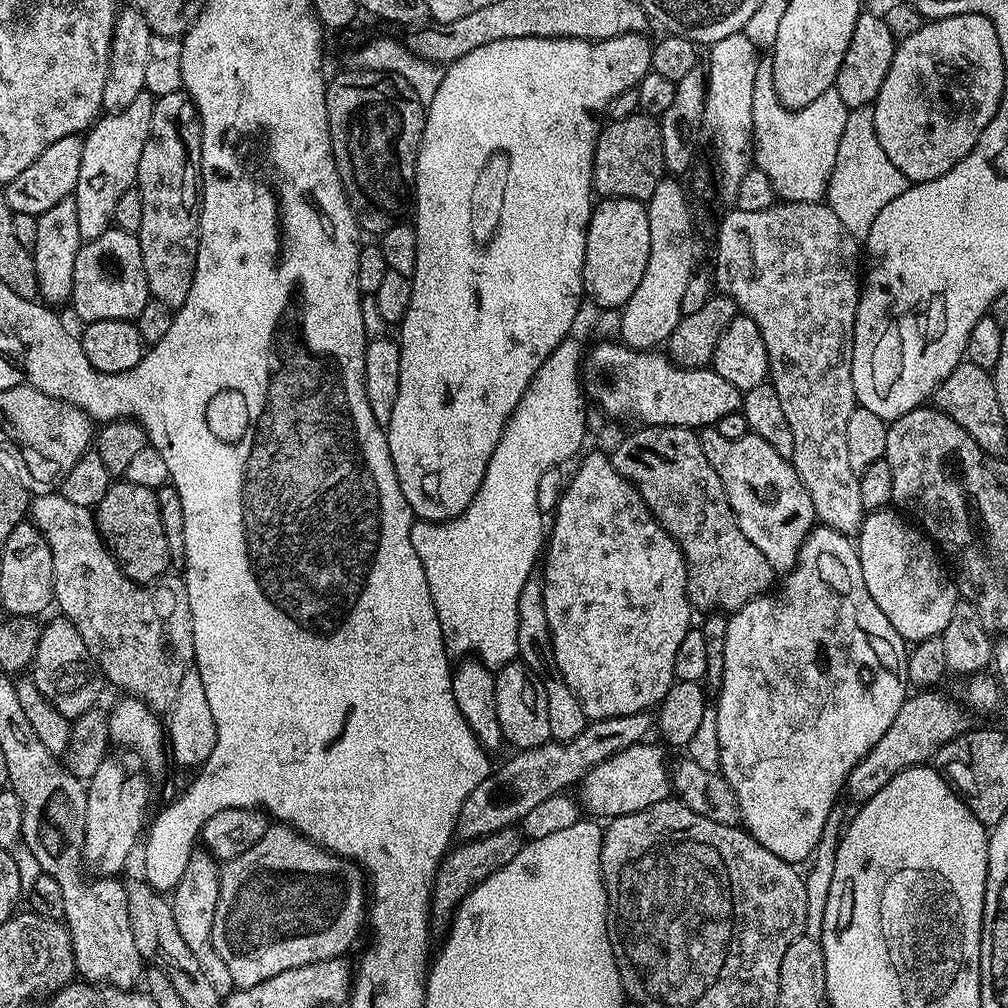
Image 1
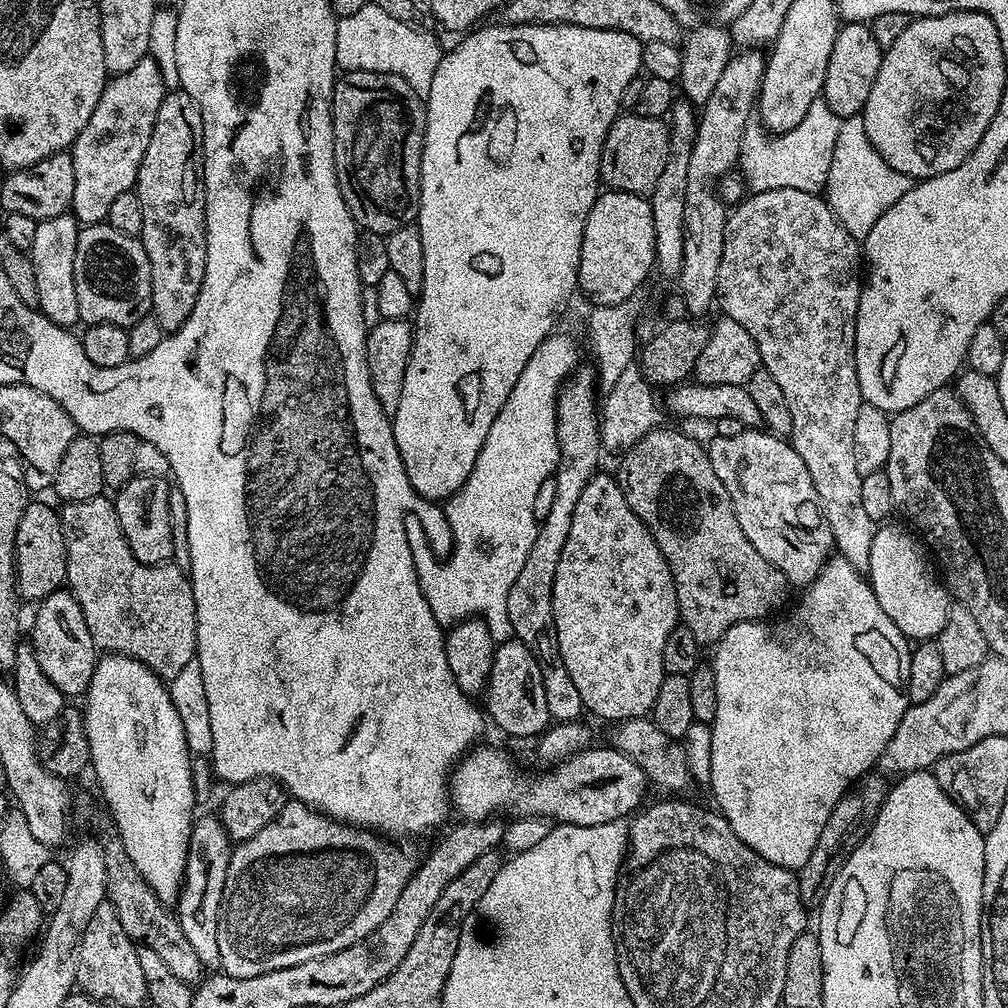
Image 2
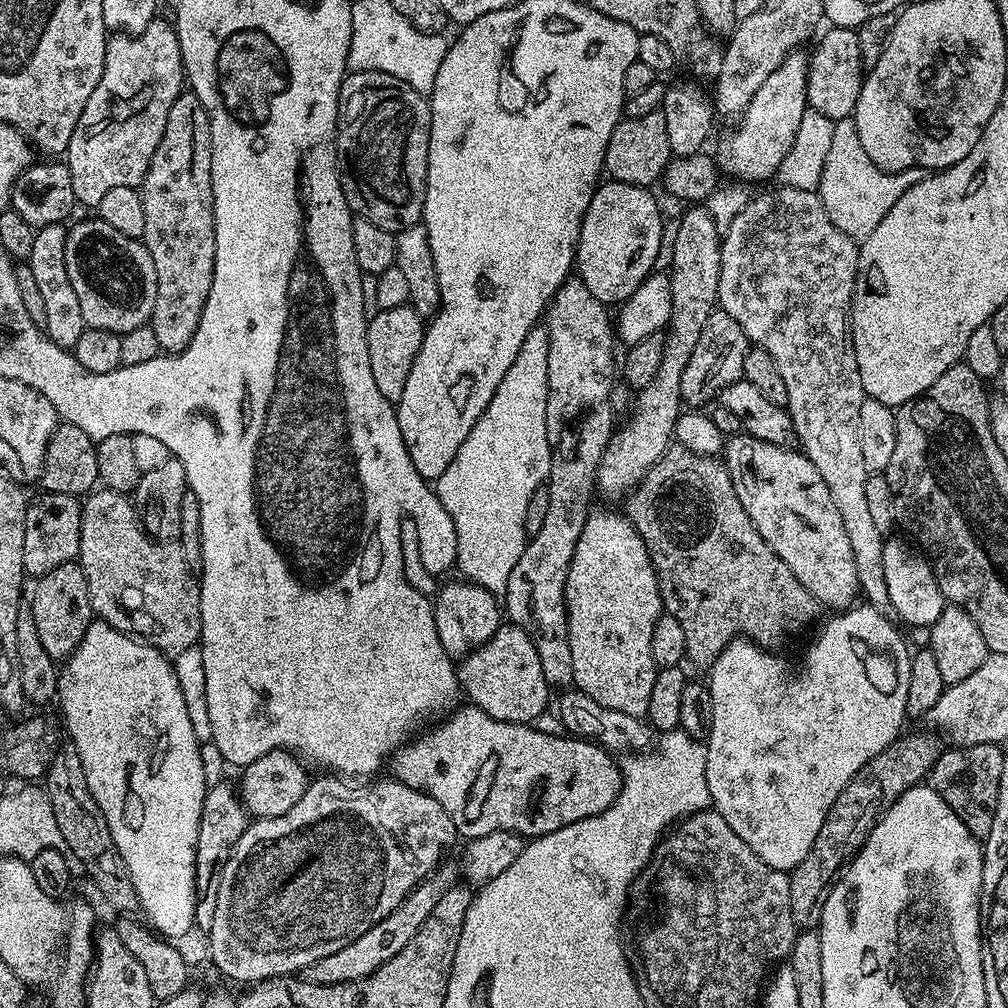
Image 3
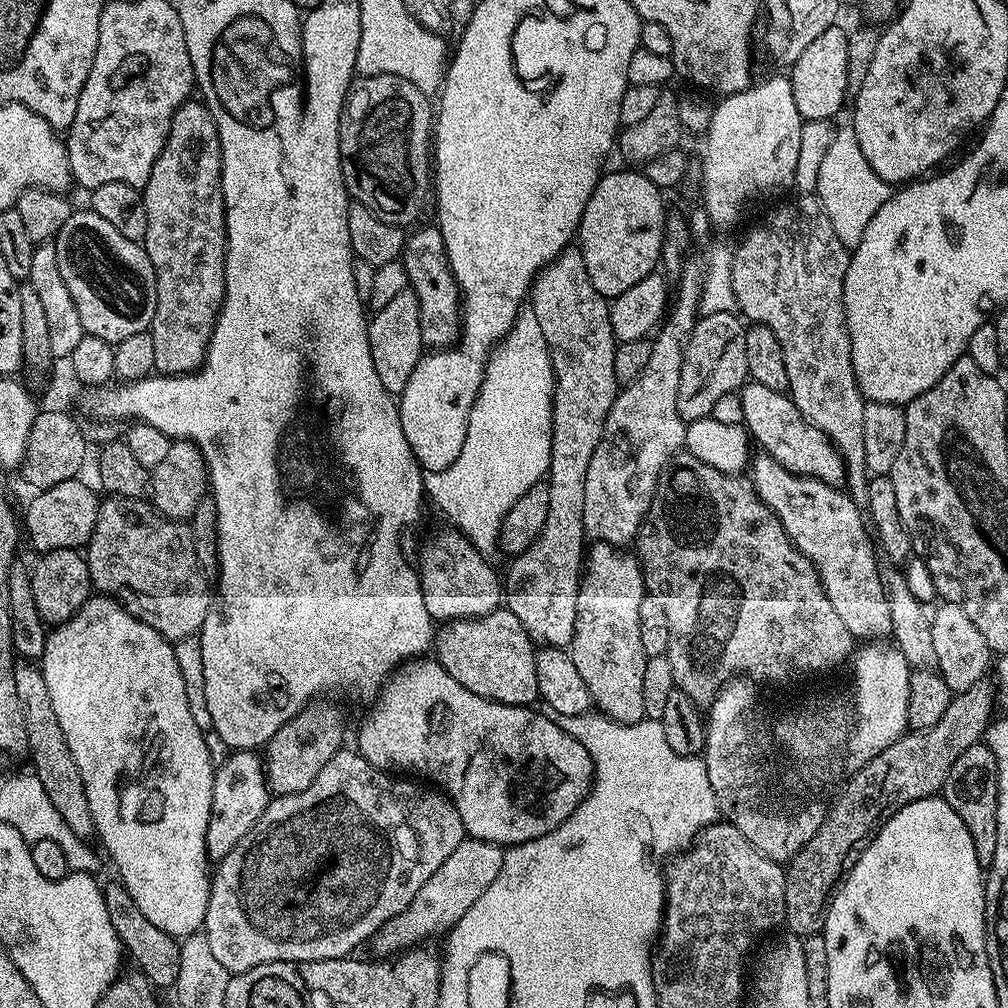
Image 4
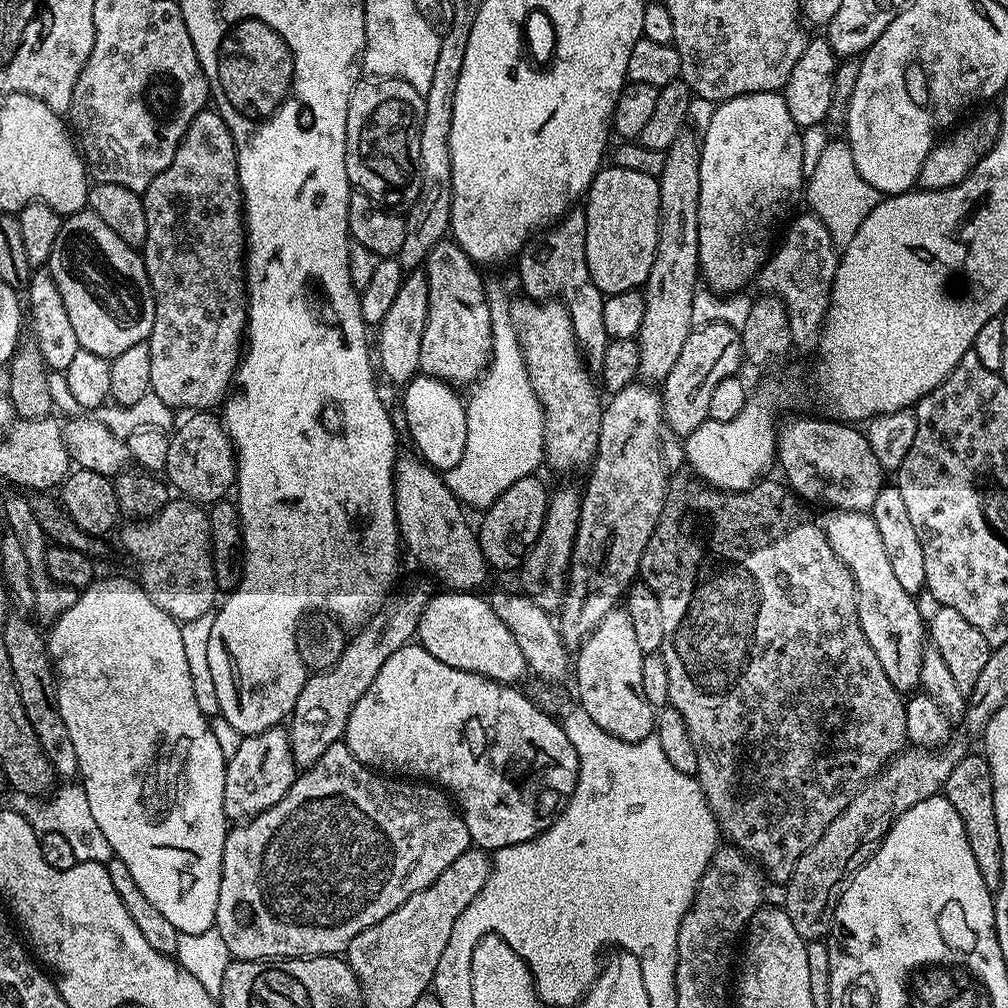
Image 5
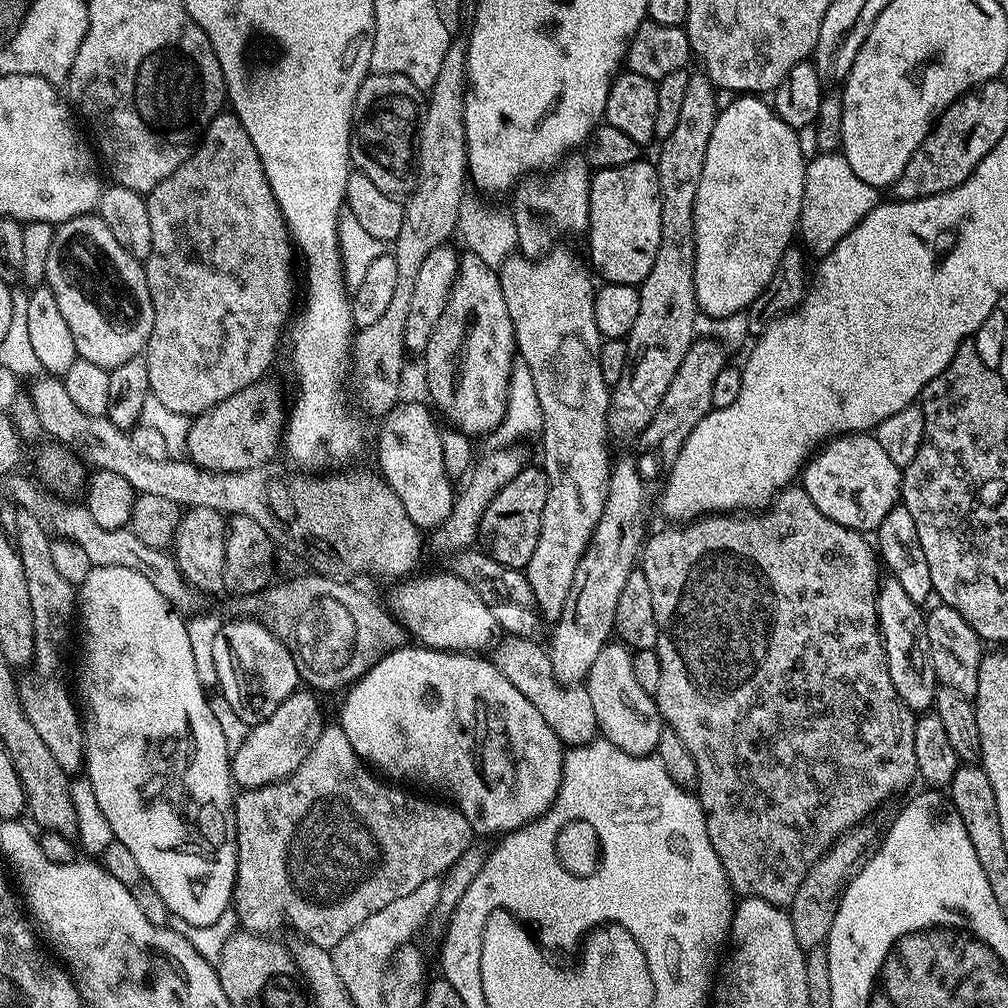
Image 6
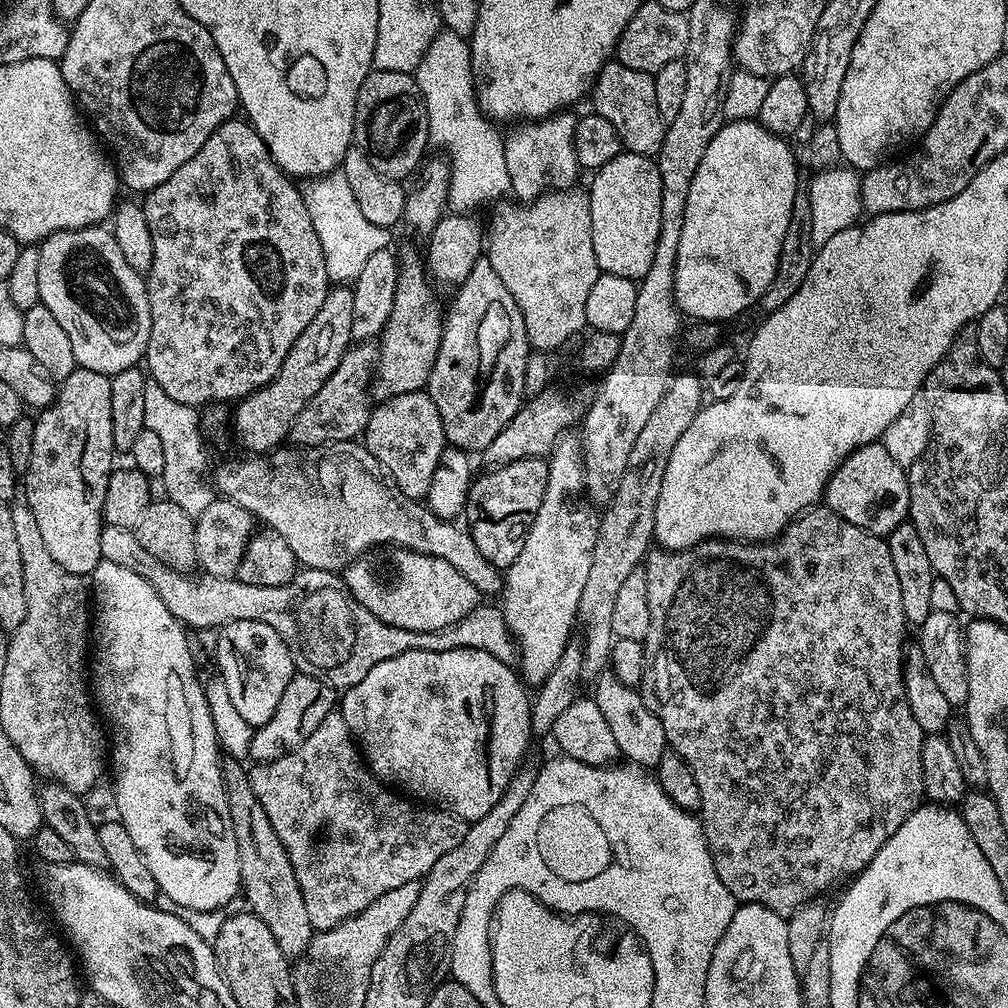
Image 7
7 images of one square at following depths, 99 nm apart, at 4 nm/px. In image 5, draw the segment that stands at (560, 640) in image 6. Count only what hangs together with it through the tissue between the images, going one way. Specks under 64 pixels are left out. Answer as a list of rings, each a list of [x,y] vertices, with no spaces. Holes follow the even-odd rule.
[[[633,382],[627,384],[622,390],[611,393],[612,400],[603,405],[604,413],[600,419],[600,434],[598,436],[598,446],[596,447],[596,457],[592,459],[588,485],[583,485],[582,499],[580,502],[580,521],[578,522],[578,534],[574,538],[574,550],[572,551],[572,565],[568,567],[568,587],[564,594],[564,603],[558,609],[558,627],[562,634],[562,642],[570,650],[579,649],[584,640],[597,626],[623,601],[628,587],[637,579],[642,562],[642,554],[646,550],[646,542],[650,542],[650,534],[654,534],[654,526],[658,526],[658,518],[662,514],[662,506],[668,497],[668,481],[677,471],[680,463],[685,463],[684,445],[668,428],[668,423],[664,420],[664,398],[659,391],[656,392],[651,383]]]

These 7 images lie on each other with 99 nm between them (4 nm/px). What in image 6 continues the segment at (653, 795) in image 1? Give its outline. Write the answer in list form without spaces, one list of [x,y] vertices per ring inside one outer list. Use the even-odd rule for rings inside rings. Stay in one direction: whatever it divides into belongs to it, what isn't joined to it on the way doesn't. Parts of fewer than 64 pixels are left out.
[[[423,646],[395,648],[387,656],[382,657],[362,679],[351,685],[343,696],[344,705],[340,708],[338,723],[346,734],[346,738],[350,738],[350,746],[354,746],[354,750],[361,760],[371,765],[377,773],[383,774],[389,781],[403,782],[408,785],[417,780],[418,783],[429,784],[430,787],[437,788],[440,792],[449,792],[453,796],[451,799],[454,801],[455,807],[460,809],[466,822],[470,822],[472,831],[477,837],[492,836],[495,832],[507,834],[516,828],[523,828],[530,821],[537,820],[543,812],[547,812],[556,800],[560,783],[564,777],[565,745],[561,743],[556,733],[551,732],[549,723],[542,718],[542,714],[538,714],[538,710],[534,710],[534,705],[506,679],[506,674],[498,671],[492,665],[491,659],[485,658],[483,655],[466,652],[439,652]]]

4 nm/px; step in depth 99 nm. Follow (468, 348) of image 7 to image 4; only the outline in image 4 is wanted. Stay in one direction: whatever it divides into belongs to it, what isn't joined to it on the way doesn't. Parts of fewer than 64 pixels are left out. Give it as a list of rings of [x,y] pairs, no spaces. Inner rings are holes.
[[[435,226],[419,228],[412,230],[417,230],[417,232],[409,231],[407,233],[402,259],[404,269],[408,275],[408,287],[414,290],[414,294],[418,298],[418,314],[422,322],[422,342],[425,349],[439,350],[455,344],[460,335],[462,327],[462,297],[460,295],[460,287],[456,285],[456,279],[450,270],[450,262],[446,254],[446,246],[442,242],[440,229]]]

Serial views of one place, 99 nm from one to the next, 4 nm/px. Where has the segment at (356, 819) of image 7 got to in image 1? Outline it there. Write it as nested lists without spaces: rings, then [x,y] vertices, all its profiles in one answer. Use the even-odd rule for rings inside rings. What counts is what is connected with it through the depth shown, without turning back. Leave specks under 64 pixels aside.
[[[283,822],[273,823],[266,834],[250,850],[246,850],[235,860],[225,863],[220,876],[220,905],[216,911],[216,953],[226,962],[226,970],[230,970],[230,978],[236,988],[258,986],[258,982],[266,982],[266,978],[274,978],[274,974],[282,974],[282,970],[294,970],[298,966],[306,966],[323,960],[335,960],[345,955],[344,951],[360,936],[360,927],[366,924],[366,909],[370,900],[366,895],[366,876],[355,863],[349,862],[342,856],[336,856],[325,848],[318,847],[313,840],[301,836],[295,828],[288,827]]]

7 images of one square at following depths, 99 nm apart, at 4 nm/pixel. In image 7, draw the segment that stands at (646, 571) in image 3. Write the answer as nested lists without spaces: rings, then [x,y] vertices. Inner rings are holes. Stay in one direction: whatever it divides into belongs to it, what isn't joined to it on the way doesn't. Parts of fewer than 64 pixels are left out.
[[[604,674],[595,681],[596,693],[594,699],[599,710],[606,718],[606,723],[610,726],[611,733],[620,750],[619,755],[627,761],[629,765],[643,768],[645,770],[655,769],[656,763],[662,758],[662,754],[668,748],[668,739],[662,730],[662,722],[652,713],[652,708],[646,706],[644,697],[637,689],[626,686],[611,674]]]

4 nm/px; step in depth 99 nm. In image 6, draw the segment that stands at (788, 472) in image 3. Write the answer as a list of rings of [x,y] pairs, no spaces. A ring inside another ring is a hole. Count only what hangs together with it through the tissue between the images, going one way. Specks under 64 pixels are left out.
[[[888,578],[880,585],[880,592],[876,595],[876,613],[880,623],[880,636],[884,640],[884,649],[886,650],[886,666],[890,666],[890,682],[894,682],[894,690],[898,690],[898,698],[906,702],[908,709],[913,714],[923,714],[933,707],[938,689],[936,671],[934,662],[930,658],[930,638],[926,634],[926,622],[924,621],[926,612],[923,607],[910,598],[898,586],[898,582]]]

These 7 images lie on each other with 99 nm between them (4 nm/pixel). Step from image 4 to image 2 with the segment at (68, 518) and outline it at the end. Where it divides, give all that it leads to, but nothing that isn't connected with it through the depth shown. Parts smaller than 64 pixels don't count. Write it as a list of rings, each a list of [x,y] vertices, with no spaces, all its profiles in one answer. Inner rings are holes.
[[[29,502],[18,522],[16,539],[16,590],[20,599],[24,602],[45,600],[51,592],[61,591],[67,578],[66,542],[60,525],[60,513],[48,504]]]

